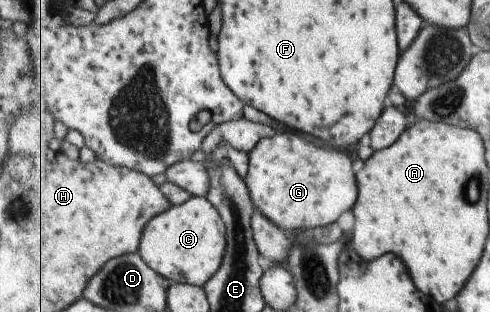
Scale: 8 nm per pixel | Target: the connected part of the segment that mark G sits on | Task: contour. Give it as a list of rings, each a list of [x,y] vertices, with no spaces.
[[[280,132],[274,138],[262,139],[256,145],[249,158],[246,182],[250,187],[250,196],[256,211],[266,216],[283,231],[292,234],[295,231],[311,231],[318,226],[332,224],[346,210],[354,208],[359,197],[359,188],[356,186],[357,174],[354,174],[354,169],[348,154],[318,146],[318,144],[310,142],[308,138],[298,136],[298,134]]]

